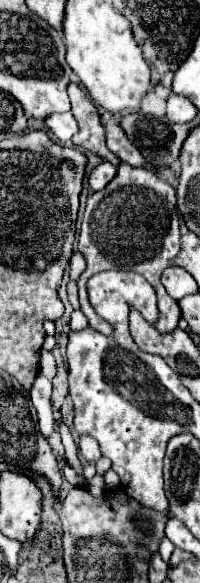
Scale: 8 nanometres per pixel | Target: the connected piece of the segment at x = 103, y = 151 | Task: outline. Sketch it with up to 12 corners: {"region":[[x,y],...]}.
{"region":[[69,84],[71,114],[79,132],[71,138],[99,158],[119,166],[105,146],[97,106]]}

